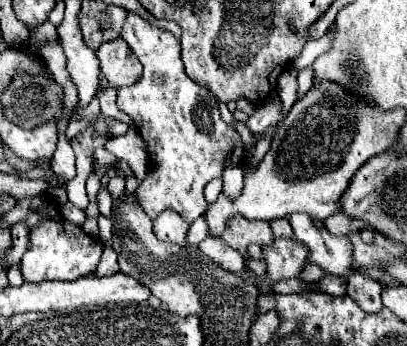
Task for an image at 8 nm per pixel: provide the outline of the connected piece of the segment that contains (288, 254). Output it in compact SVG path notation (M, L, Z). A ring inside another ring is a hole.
M277 239L269 249L263 249L265 261L267 261L267 277L269 281L289 279L297 277L301 273L301 267L307 263L305 247L297 243L295 239Z

